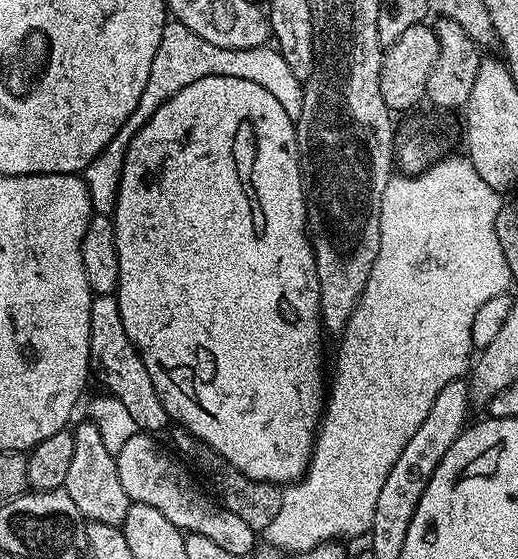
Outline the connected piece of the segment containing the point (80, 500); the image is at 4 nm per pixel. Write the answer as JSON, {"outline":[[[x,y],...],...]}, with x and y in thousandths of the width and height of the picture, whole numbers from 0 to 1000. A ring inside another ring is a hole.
{"outline":[[[160,753],[143,764],[139,780],[143,782],[143,819],[135,823],[135,839],[127,844],[127,860],[122,877],[129,878],[135,896],[151,903],[154,919],[170,932],[205,932],[205,939],[234,941],[243,932],[243,911],[251,894],[243,889],[243,875],[236,875],[236,860],[228,853],[228,832],[224,816],[205,805],[205,796],[197,791],[197,780],[189,775],[189,760],[174,753]]]}

